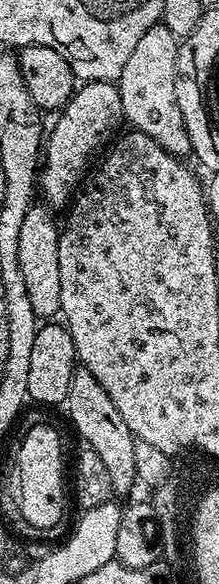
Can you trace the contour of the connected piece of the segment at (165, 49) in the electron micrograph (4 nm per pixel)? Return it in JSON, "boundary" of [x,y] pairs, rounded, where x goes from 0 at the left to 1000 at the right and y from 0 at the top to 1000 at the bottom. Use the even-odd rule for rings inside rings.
{"boundary":[[[740,39],[680,46],[662,60],[589,94],[571,116],[539,135],[543,161],[562,197],[603,223],[680,231],[753,259],[822,272],[877,267],[863,224],[845,224],[845,204],[826,183],[808,183],[808,101],[817,99],[822,65],[772,53]]]}

